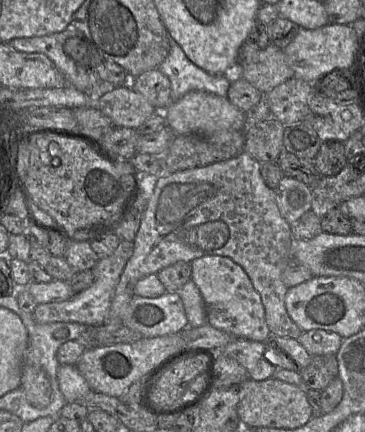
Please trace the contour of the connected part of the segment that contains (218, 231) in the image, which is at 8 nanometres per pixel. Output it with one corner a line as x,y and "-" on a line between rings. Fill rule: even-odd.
242,151
231,159
204,167
159,175
133,242
133,255
128,260
115,289
105,324
122,323
125,309
134,297
134,286
141,278
157,274
179,261
191,263
203,256
219,255
231,258
247,273
261,297
265,320
271,334
298,339
303,332
287,312
285,296
288,288
282,280
284,270
292,262
291,225
281,216
276,204
275,191
265,184
260,174
260,163
247,152

